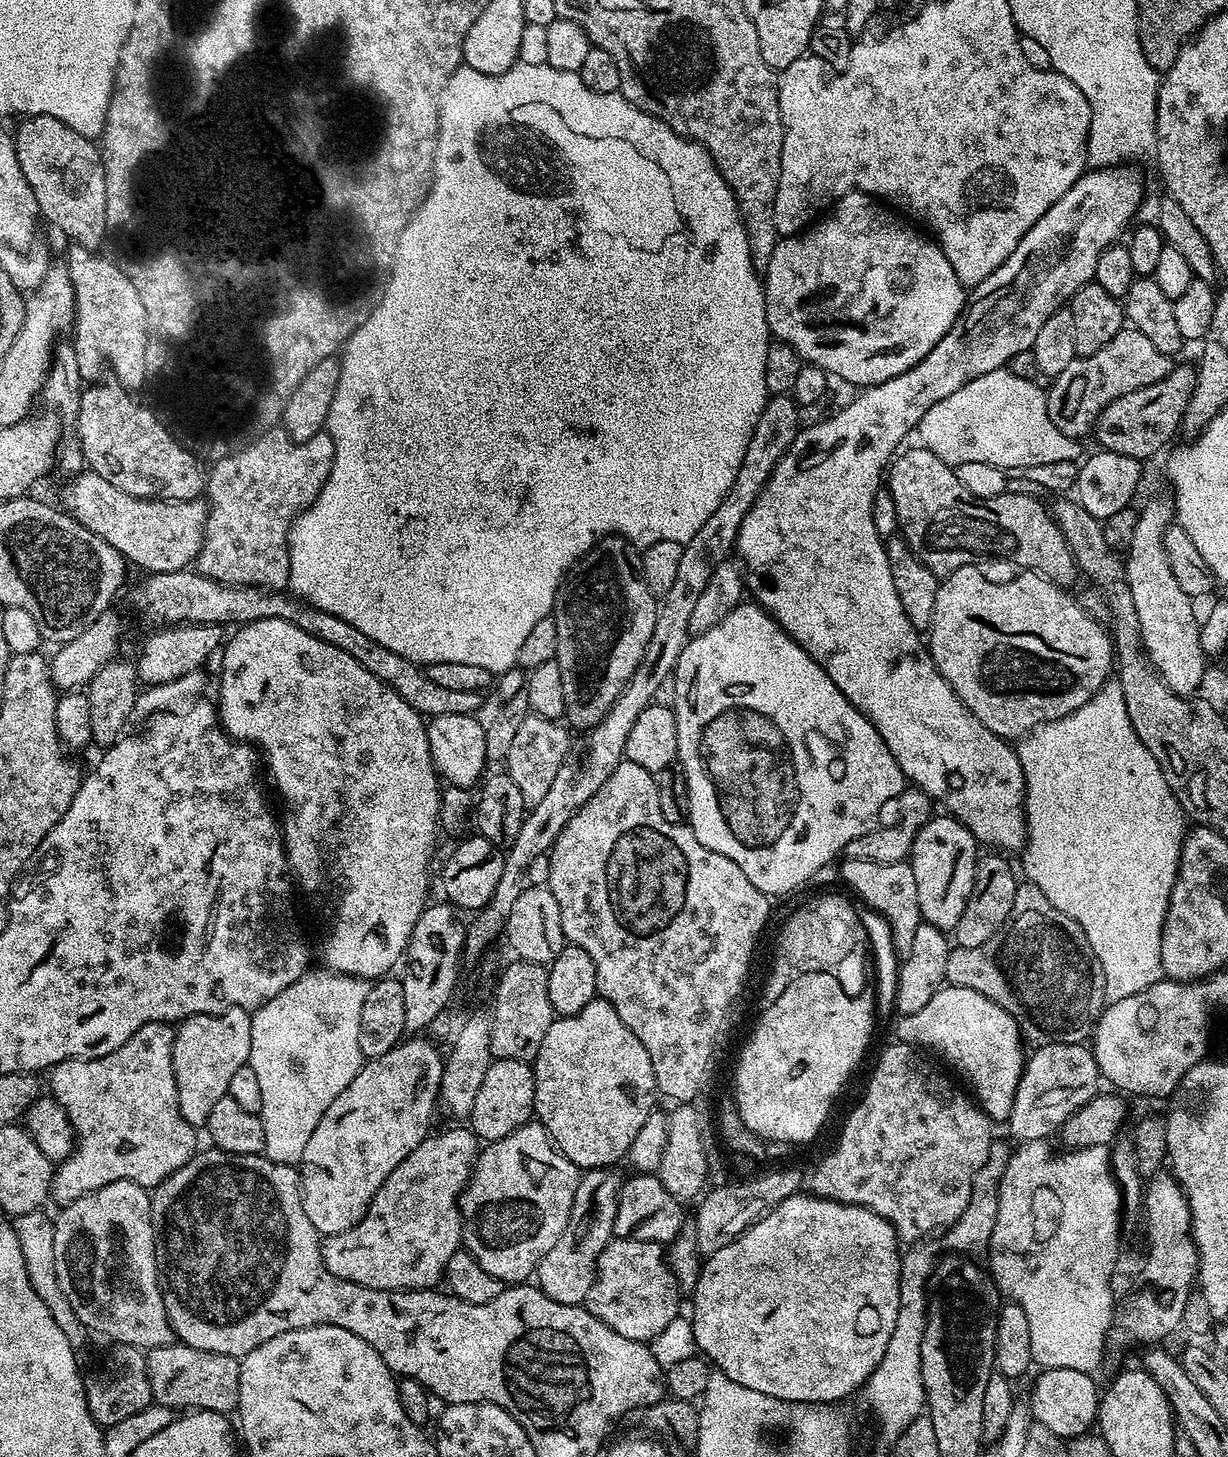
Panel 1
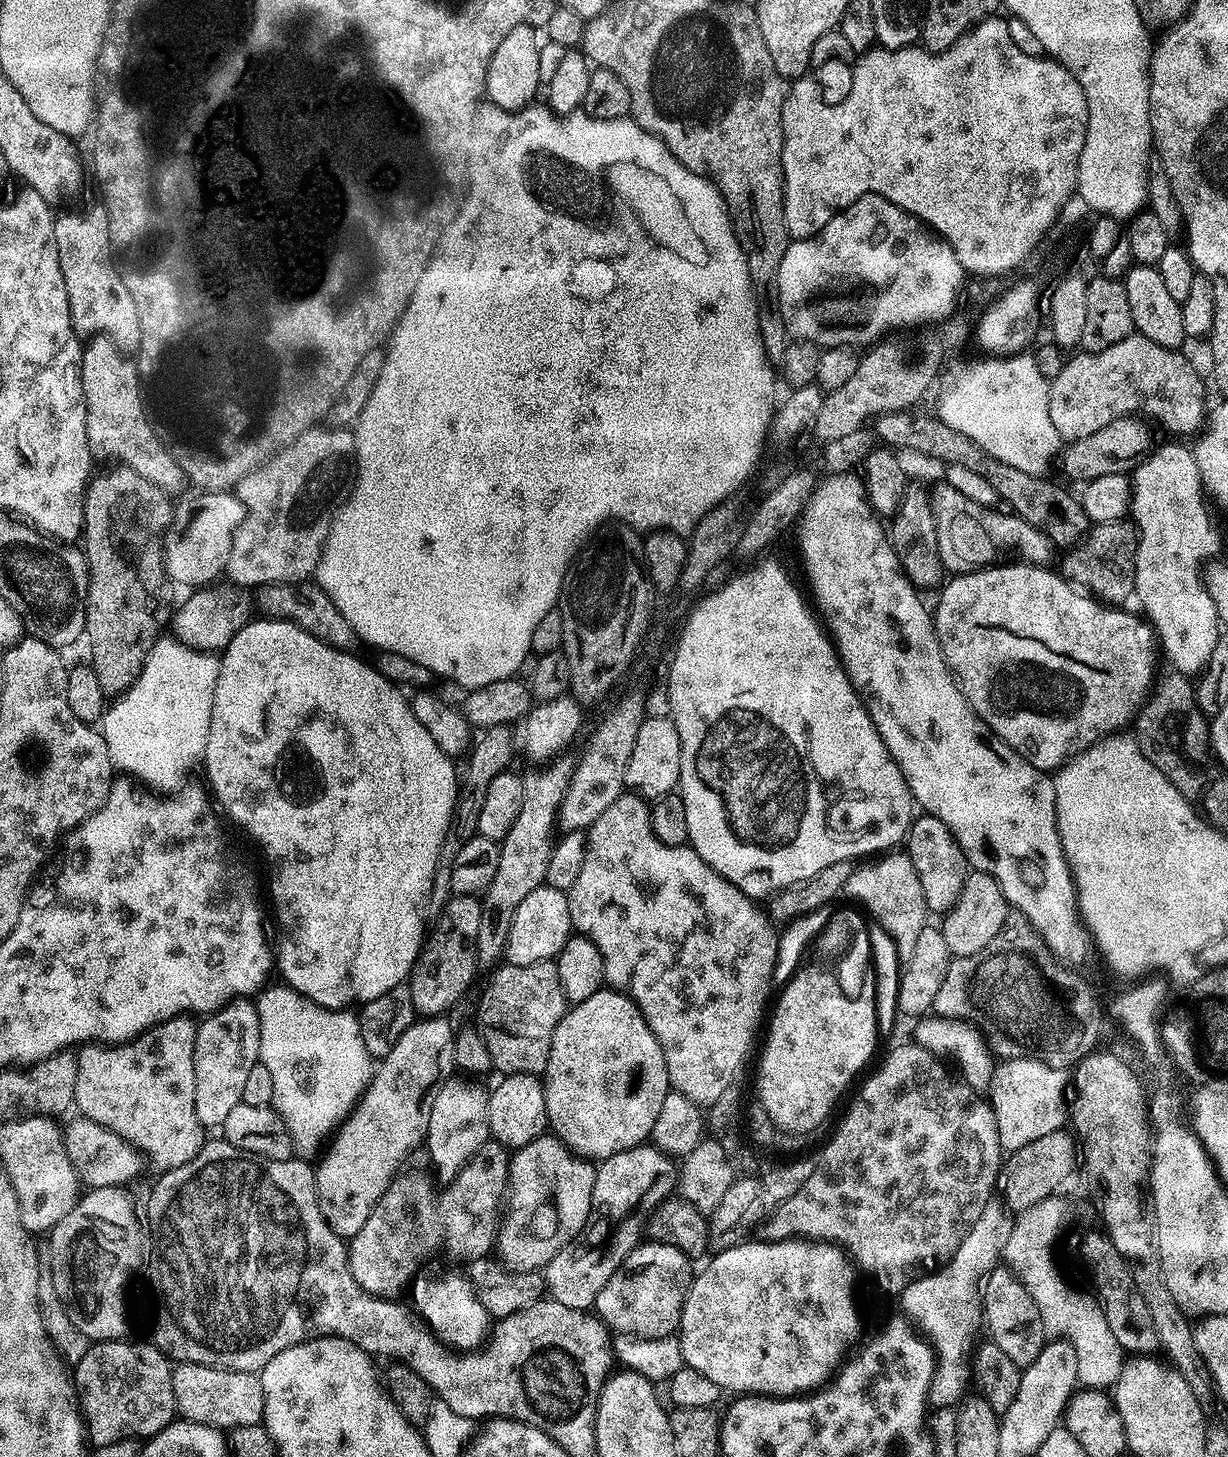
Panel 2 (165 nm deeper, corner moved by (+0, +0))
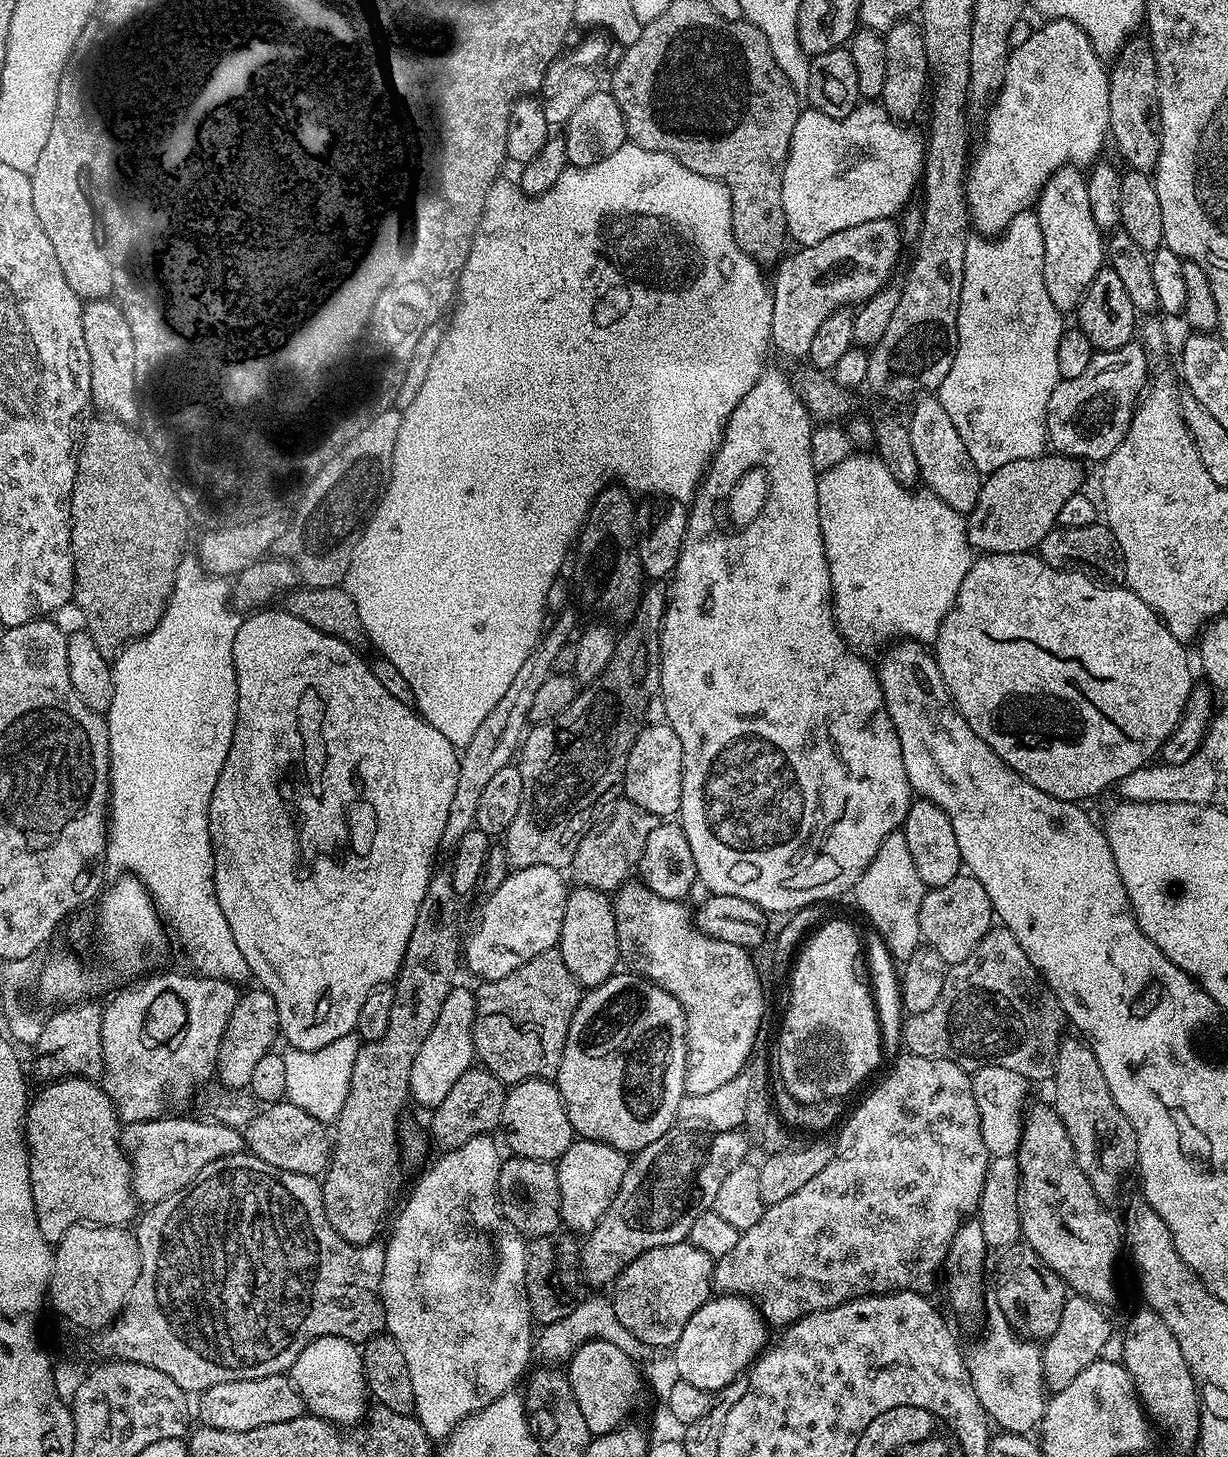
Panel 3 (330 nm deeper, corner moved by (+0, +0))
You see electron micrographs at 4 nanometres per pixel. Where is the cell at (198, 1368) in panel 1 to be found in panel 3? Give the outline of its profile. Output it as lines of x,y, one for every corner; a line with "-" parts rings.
287,1375
250,1378
234,1382
218,1382
199,1393
200,1421
205,1428
218,1430
254,1430
258,1426
270,1426
274,1422
290,1422
305,1415
306,1409
300,1392

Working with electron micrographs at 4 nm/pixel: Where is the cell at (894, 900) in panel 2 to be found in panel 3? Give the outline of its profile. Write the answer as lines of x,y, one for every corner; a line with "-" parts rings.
900,830
890,833
886,842
878,846
878,854
874,854
870,866
866,866
850,889
850,896
856,899
861,914
872,923
869,925
886,942
893,960
897,962
908,960
922,947
918,910
925,891
922,878
918,878
910,846
906,846
906,838

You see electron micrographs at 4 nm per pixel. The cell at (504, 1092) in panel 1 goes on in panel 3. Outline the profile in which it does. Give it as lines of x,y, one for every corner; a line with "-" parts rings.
523,1080
505,1091
499,1131
504,1132
508,1152
535,1160
559,1161
560,1155
574,1143
574,1133
566,1106
552,1080

